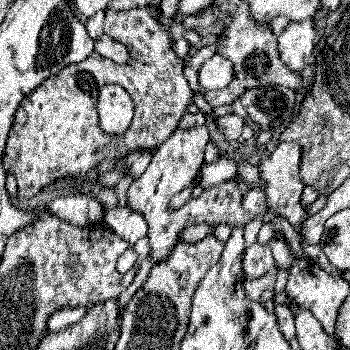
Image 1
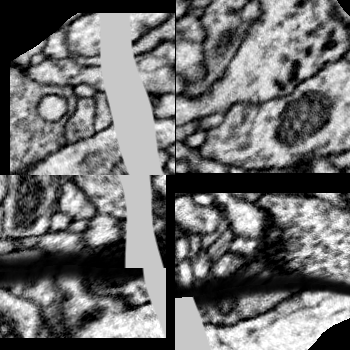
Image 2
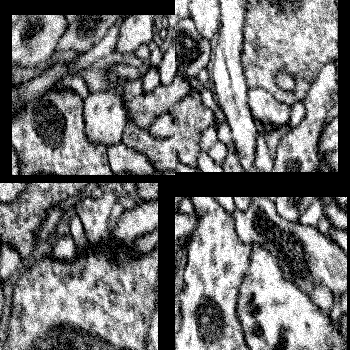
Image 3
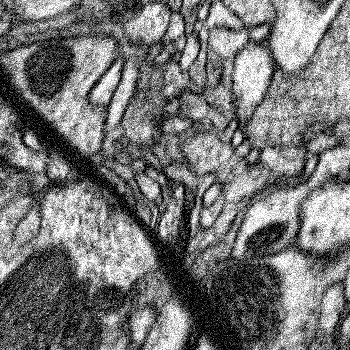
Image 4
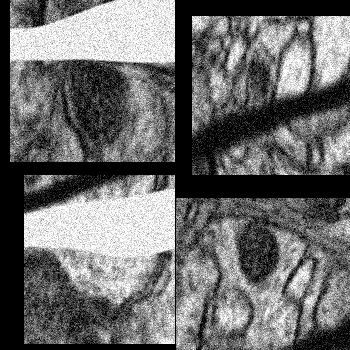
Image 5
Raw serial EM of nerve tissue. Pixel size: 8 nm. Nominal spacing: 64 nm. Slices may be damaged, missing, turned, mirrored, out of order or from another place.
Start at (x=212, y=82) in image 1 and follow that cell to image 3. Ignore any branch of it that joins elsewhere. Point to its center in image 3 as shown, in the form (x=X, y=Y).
(x=169, y=62)

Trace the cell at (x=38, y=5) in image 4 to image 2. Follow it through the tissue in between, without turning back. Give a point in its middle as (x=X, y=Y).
(x=0, y=325)

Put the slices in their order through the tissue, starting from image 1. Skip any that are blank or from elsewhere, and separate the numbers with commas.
1, 2, 3, 5, 4

